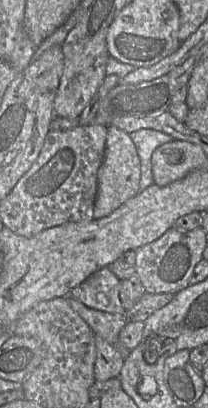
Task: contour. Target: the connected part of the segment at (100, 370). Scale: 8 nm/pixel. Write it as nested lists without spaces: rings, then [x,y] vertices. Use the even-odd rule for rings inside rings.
[[[99,335],[94,336],[96,360],[94,375],[96,380],[117,378],[123,367],[125,353],[122,348],[113,346]]]

